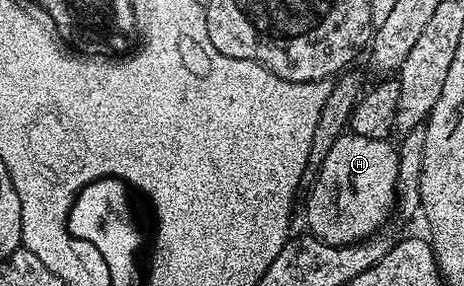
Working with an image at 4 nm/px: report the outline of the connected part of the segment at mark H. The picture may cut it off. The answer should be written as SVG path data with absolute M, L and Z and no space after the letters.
M345 132L324 158L320 171L309 186L306 225L313 236L329 245L354 245L374 236L396 209L398 151L389 140L364 139Z

